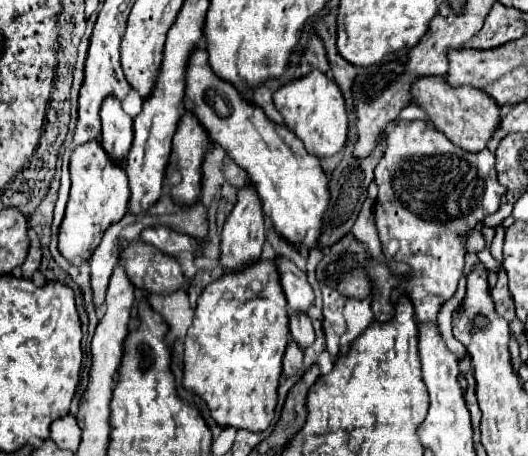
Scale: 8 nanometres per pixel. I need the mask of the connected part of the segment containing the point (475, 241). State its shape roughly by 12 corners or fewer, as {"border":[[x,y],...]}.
{"border":[[480,231],[466,233],[466,249],[480,253],[486,241]]}

